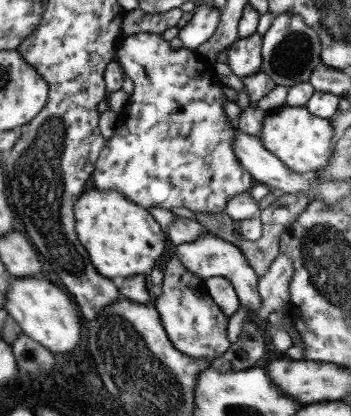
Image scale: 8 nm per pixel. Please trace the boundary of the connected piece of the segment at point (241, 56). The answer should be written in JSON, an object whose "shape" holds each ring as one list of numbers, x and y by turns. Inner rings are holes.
{"shape":[[260,33,240,37,226,49,226,63,240,79,262,71,263,40]]}

